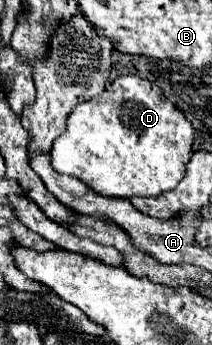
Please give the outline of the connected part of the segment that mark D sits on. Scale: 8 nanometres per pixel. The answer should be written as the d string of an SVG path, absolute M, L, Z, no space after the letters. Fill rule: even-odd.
M118 76L106 86L100 98L90 98L88 102L80 102L80 106L74 108L68 118L66 132L54 142L50 150L50 158L56 172L82 180L98 194L114 198L156 196L164 190L176 188L176 184L184 178L186 164L192 156L192 140L192 124L176 106L172 106L172 102L168 102L168 98L164 98L156 84L142 80L140 76Z

